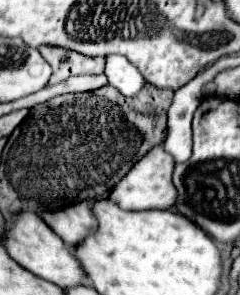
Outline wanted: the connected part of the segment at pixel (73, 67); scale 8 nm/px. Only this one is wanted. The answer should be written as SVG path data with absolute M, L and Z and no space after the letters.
M41 45L39 53L43 55L43 59L53 69L49 85L61 83L71 75L103 73L103 57L87 57L87 55L81 55L77 51L61 49L61 47L55 47L55 45Z

